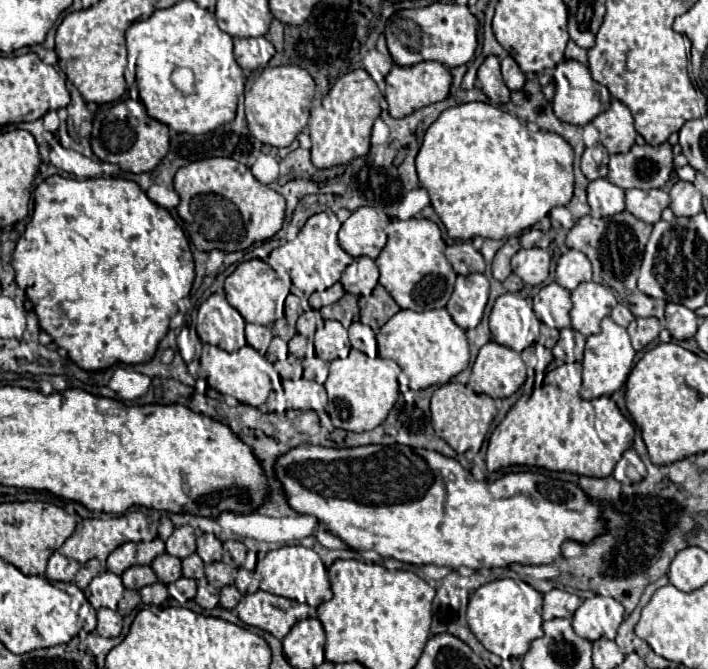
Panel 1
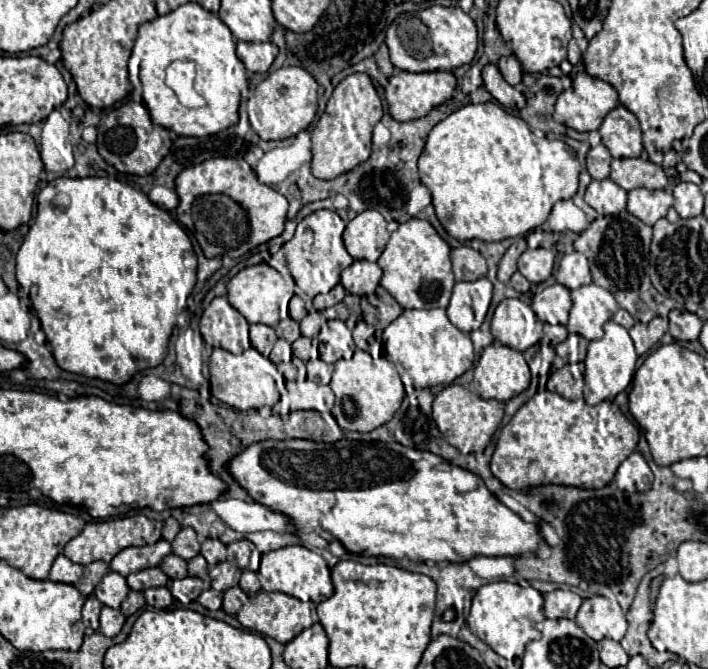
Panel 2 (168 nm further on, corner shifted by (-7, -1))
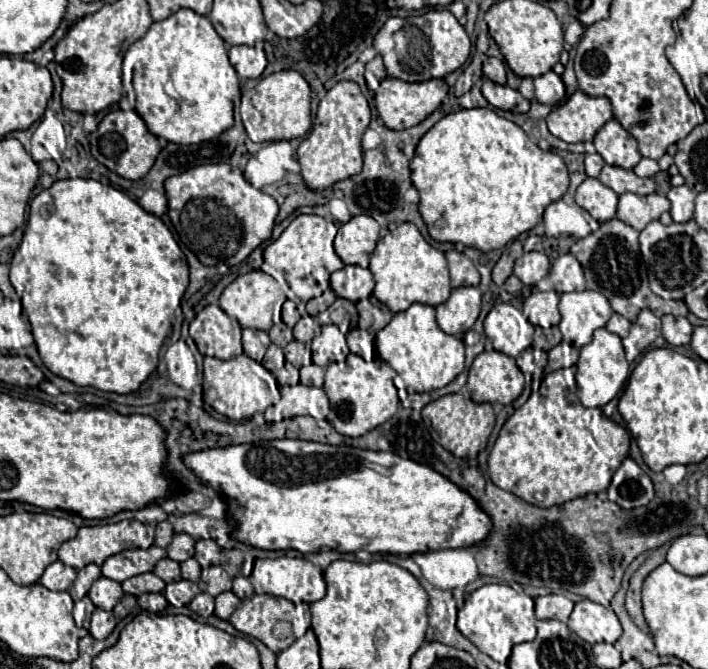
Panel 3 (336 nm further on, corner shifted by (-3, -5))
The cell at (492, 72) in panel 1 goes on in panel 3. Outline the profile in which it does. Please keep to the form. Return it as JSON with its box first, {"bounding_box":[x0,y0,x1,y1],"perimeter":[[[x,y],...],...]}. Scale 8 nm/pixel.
{"bounding_box":[483,79,529,113],"perimeter":[[[483,79],[483,97],[497,109],[501,111],[513,111],[513,113],[527,113],[529,111],[529,101],[515,89],[507,85],[497,85],[491,79]]]}

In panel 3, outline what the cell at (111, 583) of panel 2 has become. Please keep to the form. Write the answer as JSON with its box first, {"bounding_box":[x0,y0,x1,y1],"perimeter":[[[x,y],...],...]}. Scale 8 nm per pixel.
{"bounding_box":[89,577,123,611],"perimeter":[[[99,577],[89,589],[89,599],[95,603],[95,607],[101,607],[105,611],[111,611],[121,601],[121,597],[123,597],[121,583],[107,577]]]}

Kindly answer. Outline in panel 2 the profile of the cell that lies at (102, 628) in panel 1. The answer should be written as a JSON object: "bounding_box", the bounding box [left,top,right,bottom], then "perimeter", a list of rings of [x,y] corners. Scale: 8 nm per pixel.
{"bounding_box":[99,607,125,637],"perimeter":[[[103,607],[103,609],[101,609],[99,623],[101,623],[101,625],[99,625],[99,631],[101,631],[103,635],[107,635],[107,637],[115,637],[115,635],[121,631],[121,627],[123,627],[125,617],[123,617],[123,613],[117,611],[117,609]]]}

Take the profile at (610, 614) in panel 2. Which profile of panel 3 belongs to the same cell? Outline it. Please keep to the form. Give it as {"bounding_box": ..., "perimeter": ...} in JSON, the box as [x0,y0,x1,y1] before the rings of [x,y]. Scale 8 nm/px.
{"bounding_box":[567,599,623,645],"perimeter":[[[583,599],[575,603],[575,609],[567,621],[569,629],[577,633],[583,641],[595,645],[595,643],[615,643],[623,629],[613,613],[613,609],[603,607],[599,603],[593,603],[589,599]]]}

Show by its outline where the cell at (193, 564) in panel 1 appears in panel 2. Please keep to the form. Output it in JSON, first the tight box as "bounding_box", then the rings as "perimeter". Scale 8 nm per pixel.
{"bounding_box":[187,555,209,581],"perimeter":[[[197,555],[197,557],[189,559],[187,563],[189,563],[189,575],[201,577],[203,581],[209,581],[209,575],[207,575],[207,561],[205,561],[203,555]]]}

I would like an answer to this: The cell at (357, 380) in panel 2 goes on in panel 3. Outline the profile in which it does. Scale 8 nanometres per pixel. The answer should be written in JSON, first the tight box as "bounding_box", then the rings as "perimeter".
{"bounding_box":[325,353,399,437],"perimeter":[[[351,353],[343,363],[331,363],[325,373],[325,393],[331,401],[327,421],[337,433],[347,437],[361,437],[367,431],[383,425],[399,407],[397,389],[393,385],[395,371],[385,361],[375,358],[371,362]]]}

